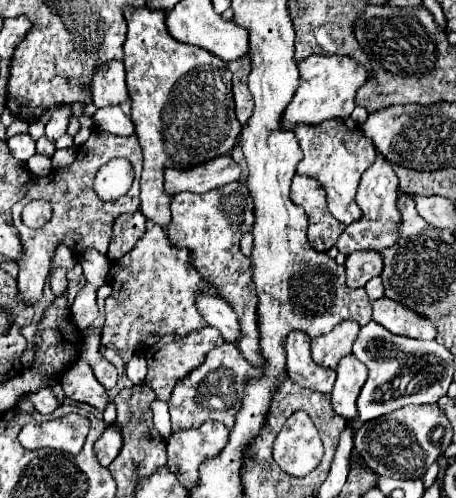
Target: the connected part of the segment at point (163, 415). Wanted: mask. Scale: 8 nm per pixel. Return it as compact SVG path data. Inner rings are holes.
M155 400L155 402L153 402L153 422L155 422L155 428L157 428L165 438L171 434L167 402L163 402L163 400Z

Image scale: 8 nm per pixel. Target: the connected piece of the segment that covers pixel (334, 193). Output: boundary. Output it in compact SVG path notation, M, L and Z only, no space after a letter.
M347 118L347 120L325 120L321 124L297 124L293 130L297 134L297 140L303 150L303 160L297 166L297 174L305 174L315 178L327 192L327 206L329 212L345 226L349 226L353 220L361 218L361 210L355 204L355 192L357 184L361 180L361 174L375 162L375 148L369 140L361 138L359 126Z

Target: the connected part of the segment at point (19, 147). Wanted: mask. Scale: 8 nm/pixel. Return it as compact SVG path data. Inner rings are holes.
M17 134L9 138L7 144L9 144L13 158L19 162L27 162L35 154L35 140L29 134Z

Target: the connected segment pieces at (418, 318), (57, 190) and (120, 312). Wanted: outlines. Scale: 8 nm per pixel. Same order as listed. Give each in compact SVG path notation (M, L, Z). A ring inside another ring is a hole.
M379 298L373 302L373 320L399 336L421 338L421 340L437 338L437 328L433 320L389 298Z
M95 128L91 132L89 140L85 144L81 144L79 148L77 148L77 158L71 166L51 170L51 174L37 178L33 182L33 186L27 190L27 194L23 196L23 200L13 206L13 226L19 230L19 238L23 244L23 256L17 260L17 266L19 266L17 284L19 284L21 302L25 302L25 304L33 304L35 300L41 298L43 286L51 272L51 260L53 260L55 248L59 244L65 244L75 256L81 256L89 248L95 248L99 254L107 254L115 218L121 214L131 214L131 212L139 210L139 178L141 178L141 162L143 160L141 160L141 148L137 142L137 134L117 136L117 134L109 134L109 132ZM79 148L83 148L83 150L79 152ZM113 158L127 158L133 164L135 182L133 182L131 190L125 196L121 196L119 200L103 202L93 192L93 178L95 178L99 166L107 164ZM39 198L45 198L51 202L53 216L43 228L33 230L33 228L23 226L21 210L27 202L39 200Z
M147 220L147 232L135 248L113 262L111 288L113 294L105 302L107 320L101 334L101 346L115 344L121 352L137 352L143 342L151 346L153 338L157 340L165 334L187 336L189 332L205 328L207 322L195 306L197 294L221 296L219 290L203 280L193 268L189 252L185 248L175 248L165 230L151 220Z

